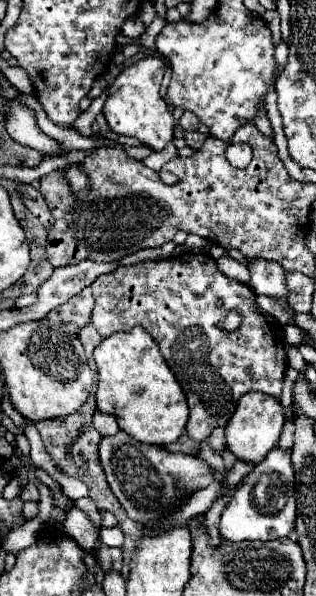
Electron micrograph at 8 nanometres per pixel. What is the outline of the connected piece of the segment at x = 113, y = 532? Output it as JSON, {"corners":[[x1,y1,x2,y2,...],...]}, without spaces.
{"corners":[[100,527,100,541,108,547,120,547,124,543,124,533,118,527]]}

